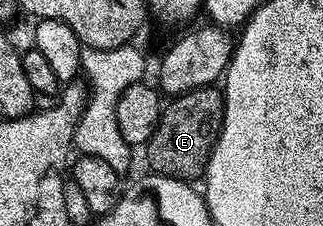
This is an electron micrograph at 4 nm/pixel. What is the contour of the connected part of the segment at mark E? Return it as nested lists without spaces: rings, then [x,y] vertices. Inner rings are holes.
[[[217,87],[197,88],[175,96],[163,107],[154,127],[150,140],[144,146],[144,152],[150,159],[155,173],[160,176],[171,176],[177,180],[193,181],[193,176],[201,177],[206,170],[206,159],[216,139],[216,129],[222,123],[222,102],[224,99]]]

